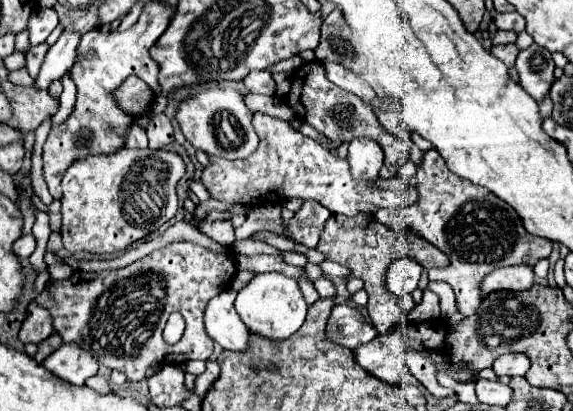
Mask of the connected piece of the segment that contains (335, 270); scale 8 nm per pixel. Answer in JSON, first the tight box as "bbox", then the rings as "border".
{"bbox":[318,261,346,277],"border":[[[322,261],[322,263],[318,263],[318,267],[320,267],[328,277],[344,277],[344,275],[346,275],[346,269],[340,267],[340,265],[336,265],[336,263],[332,263],[332,261]]]}

